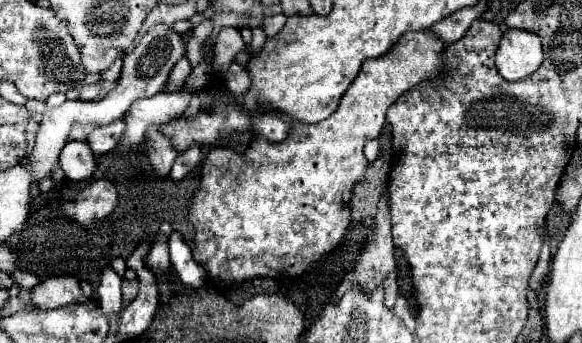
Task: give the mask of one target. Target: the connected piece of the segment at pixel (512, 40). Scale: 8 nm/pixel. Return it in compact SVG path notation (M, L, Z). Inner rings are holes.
M508 28L496 52L496 68L504 80L522 80L542 64L542 44L536 32Z

